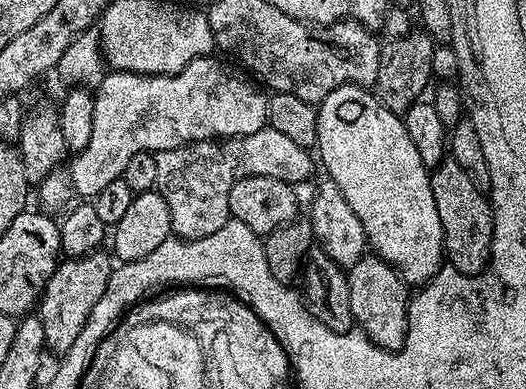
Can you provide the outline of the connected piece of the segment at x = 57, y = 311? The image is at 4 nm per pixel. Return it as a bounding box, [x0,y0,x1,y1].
[36,250,112,354]

